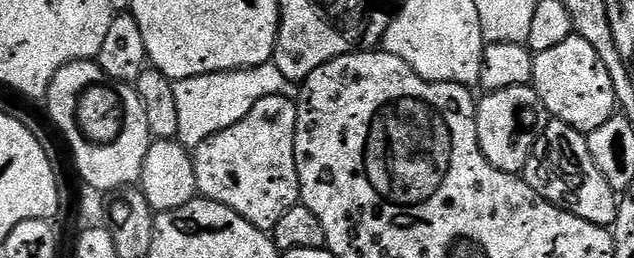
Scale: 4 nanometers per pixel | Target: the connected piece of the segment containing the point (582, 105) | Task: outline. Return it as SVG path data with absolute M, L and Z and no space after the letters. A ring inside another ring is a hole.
M570 34L559 45L536 52L533 61L531 86L537 93L540 106L550 112L552 118L562 119L577 131L588 133L599 129L618 110L611 76L595 53L595 49L577 34Z

